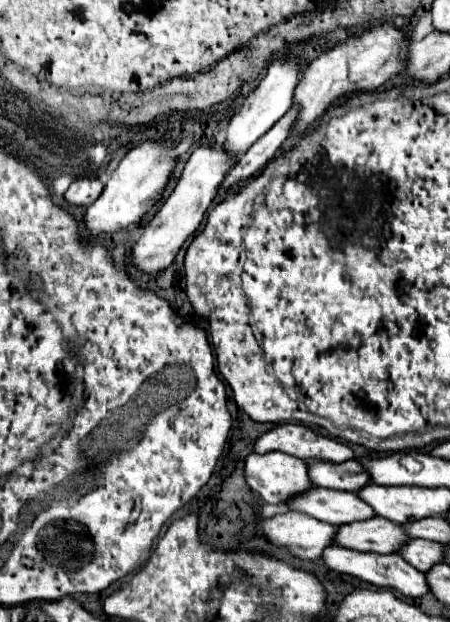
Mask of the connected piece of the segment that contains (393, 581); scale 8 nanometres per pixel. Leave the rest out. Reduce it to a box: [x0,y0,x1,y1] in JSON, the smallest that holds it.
[320,545,428,597]

